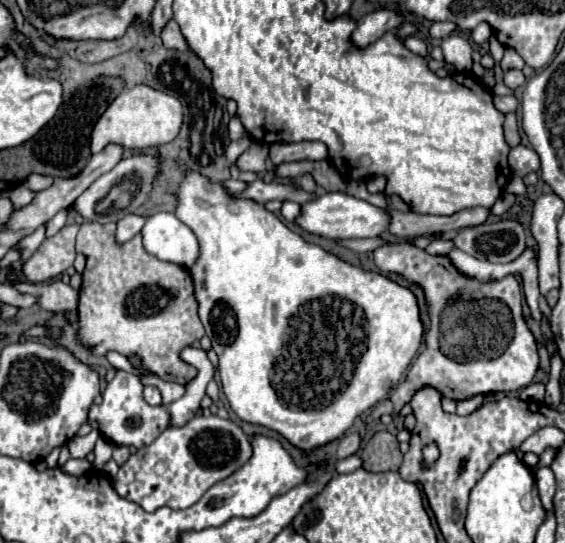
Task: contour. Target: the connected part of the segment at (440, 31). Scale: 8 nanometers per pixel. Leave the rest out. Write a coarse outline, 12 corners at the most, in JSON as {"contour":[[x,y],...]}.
{"contour":[[434,22],[430,26],[430,36],[442,40],[448,38],[456,24]]}

